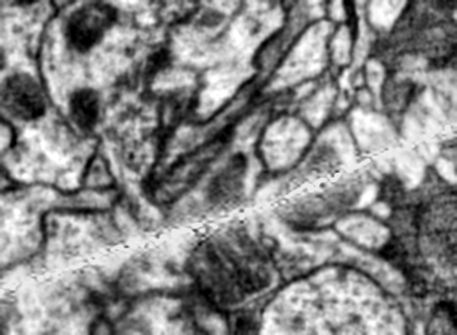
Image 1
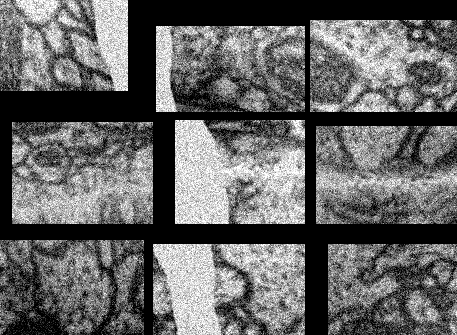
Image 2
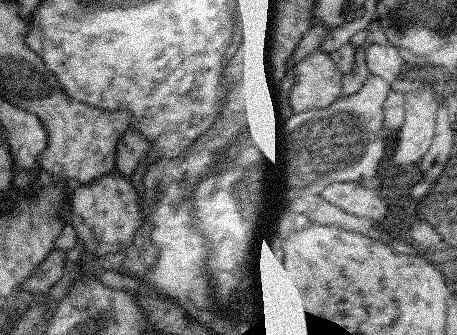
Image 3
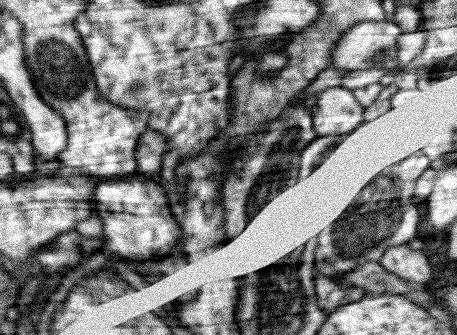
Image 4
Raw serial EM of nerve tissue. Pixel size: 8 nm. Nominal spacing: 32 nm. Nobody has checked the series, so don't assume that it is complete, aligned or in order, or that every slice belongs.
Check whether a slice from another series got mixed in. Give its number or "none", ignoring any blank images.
2

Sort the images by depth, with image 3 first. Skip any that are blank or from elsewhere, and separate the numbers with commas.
3, 4, 1

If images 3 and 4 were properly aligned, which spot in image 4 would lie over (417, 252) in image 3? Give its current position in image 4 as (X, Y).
(448, 316)

